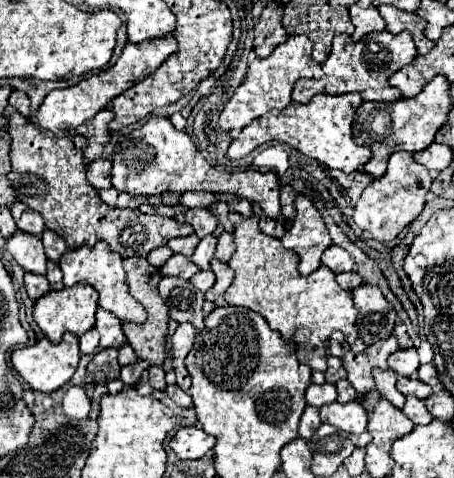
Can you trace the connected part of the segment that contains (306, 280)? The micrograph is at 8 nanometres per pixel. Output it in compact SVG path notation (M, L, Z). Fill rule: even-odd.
M231 212L229 220L235 226L233 234L237 250L229 260L229 266L235 270L235 280L225 292L227 304L261 314L285 340L295 340L295 354L301 364L325 372L325 342L331 332L341 330L345 336L351 336L351 340L357 338L355 320L359 310L355 308L351 294L335 282L335 274L327 266L317 268L317 272L311 272L309 276L299 276L295 252L285 250L281 240L263 234L257 226L257 216L243 218L241 214ZM307 336L309 344L305 344Z

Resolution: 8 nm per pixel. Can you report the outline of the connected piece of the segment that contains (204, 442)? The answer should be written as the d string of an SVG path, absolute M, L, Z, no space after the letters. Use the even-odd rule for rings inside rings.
M199 426L179 428L175 436L169 440L169 448L181 460L197 460L203 458L215 446L215 438L205 434Z

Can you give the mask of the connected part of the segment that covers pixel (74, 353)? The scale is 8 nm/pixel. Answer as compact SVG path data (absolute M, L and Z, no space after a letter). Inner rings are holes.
M65 332L63 340L59 344L51 344L47 338L35 342L33 346L25 346L19 348L11 354L11 364L13 368L19 372L19 376L37 392L55 392L59 390L63 384L67 384L71 380L71 376L77 370L79 364L79 340L75 334Z

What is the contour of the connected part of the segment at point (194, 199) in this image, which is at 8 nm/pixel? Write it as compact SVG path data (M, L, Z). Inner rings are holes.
M185 192L181 196L181 204L185 208L209 208L215 202L217 202L217 198L211 192Z

